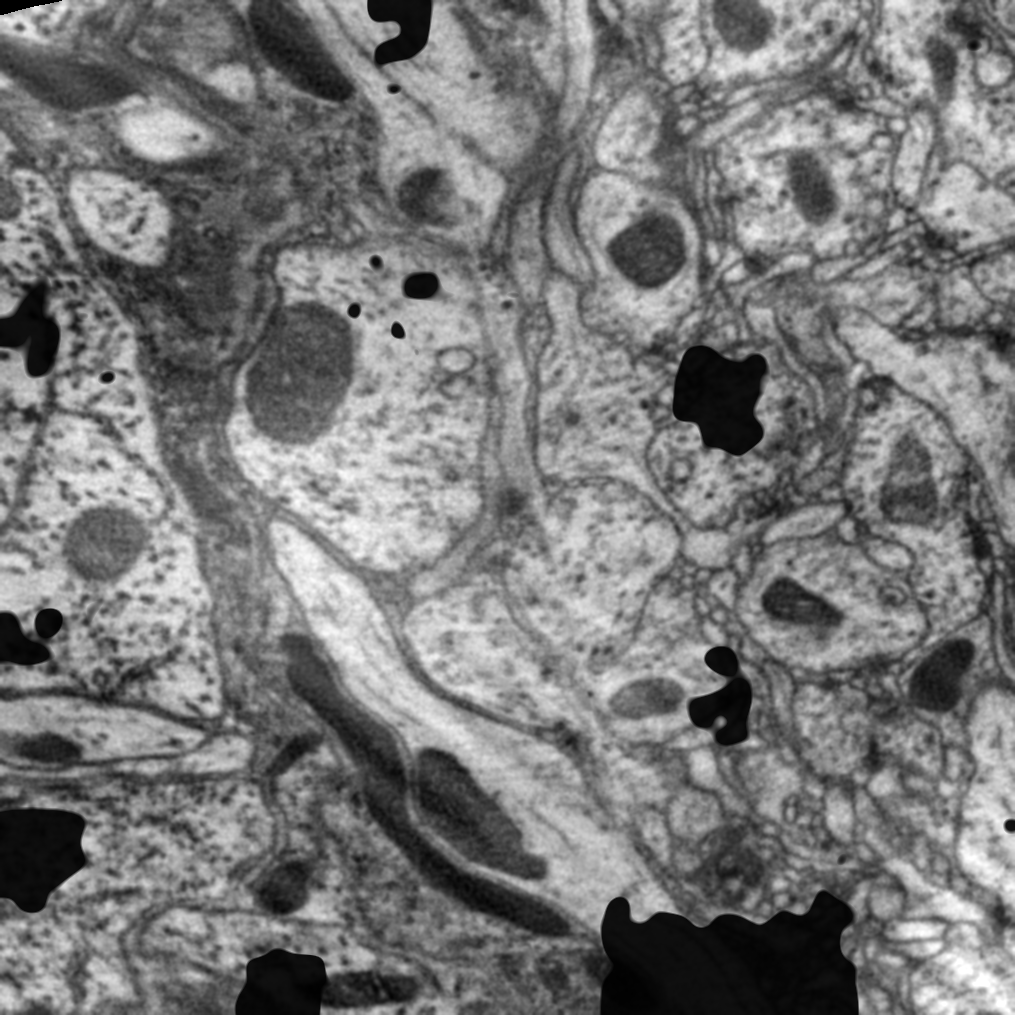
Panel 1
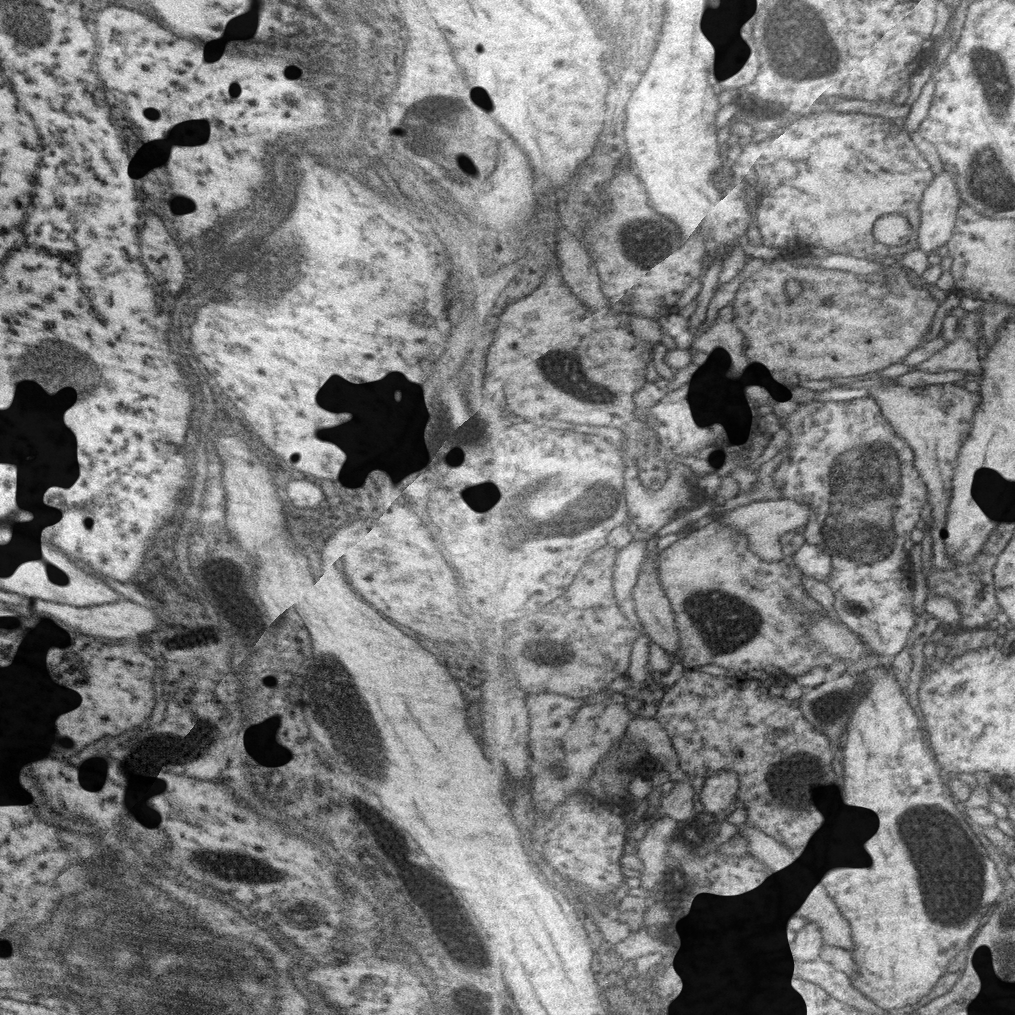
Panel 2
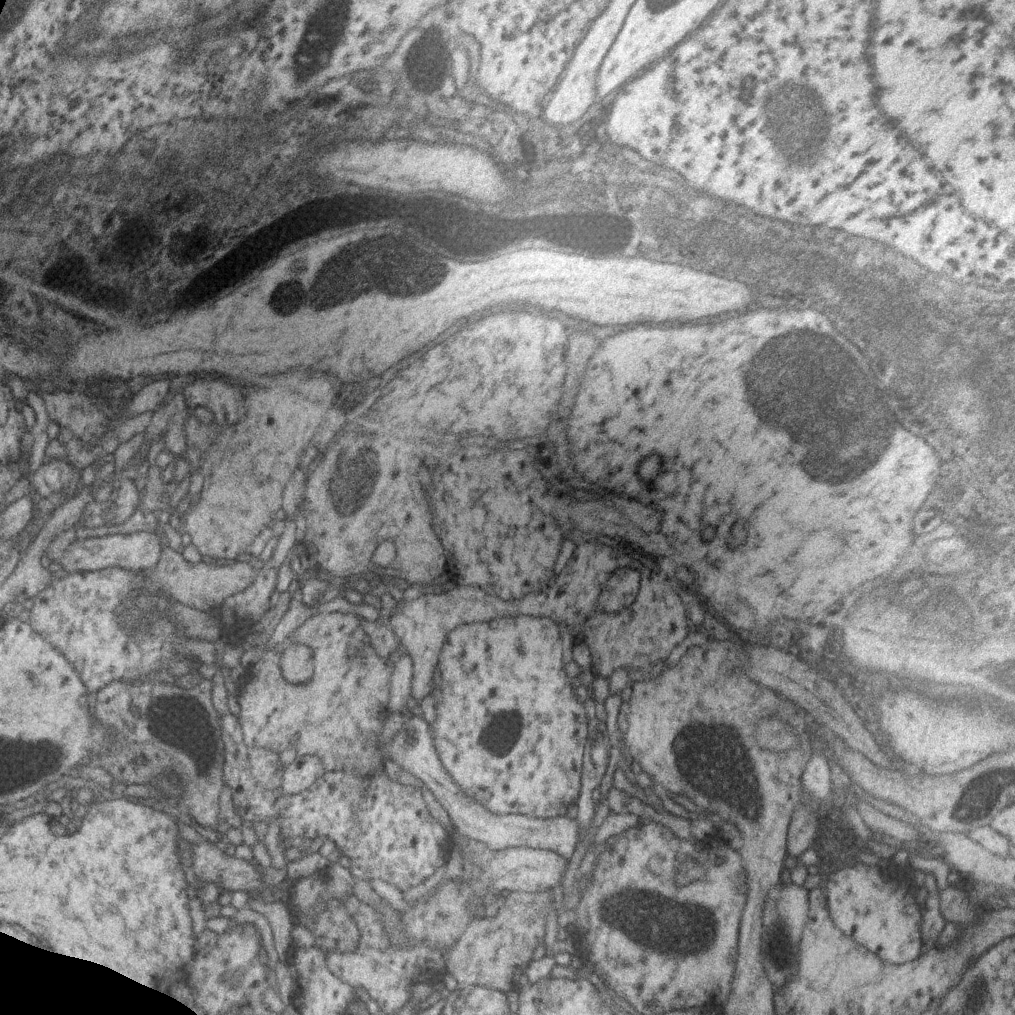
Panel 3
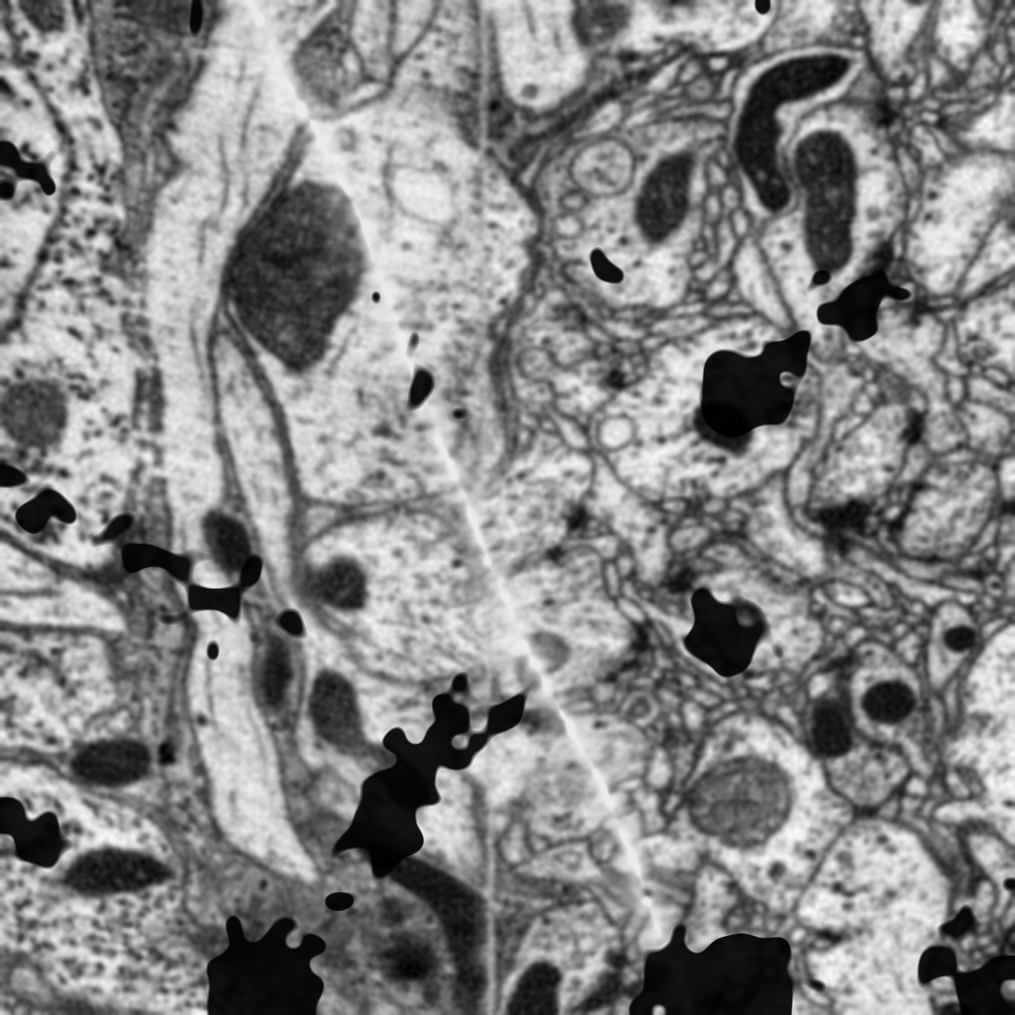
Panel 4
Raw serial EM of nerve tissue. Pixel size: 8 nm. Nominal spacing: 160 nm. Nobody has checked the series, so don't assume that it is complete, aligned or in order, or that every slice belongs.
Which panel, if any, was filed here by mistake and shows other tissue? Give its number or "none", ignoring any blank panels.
none

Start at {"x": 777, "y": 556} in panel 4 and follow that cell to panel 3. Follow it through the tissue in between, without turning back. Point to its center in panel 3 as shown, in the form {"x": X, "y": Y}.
{"x": 412, "y": 750}

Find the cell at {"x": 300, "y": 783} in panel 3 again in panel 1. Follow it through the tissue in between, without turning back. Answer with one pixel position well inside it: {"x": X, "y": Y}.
{"x": 895, "y": 556}

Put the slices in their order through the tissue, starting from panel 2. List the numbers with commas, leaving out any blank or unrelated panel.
2, 1, 3, 4

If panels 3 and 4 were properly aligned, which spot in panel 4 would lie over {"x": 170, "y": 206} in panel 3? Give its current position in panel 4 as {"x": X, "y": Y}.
{"x": 363, "y": 944}

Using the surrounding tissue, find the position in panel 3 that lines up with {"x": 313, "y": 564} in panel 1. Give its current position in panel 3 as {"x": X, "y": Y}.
{"x": 662, "y": 296}

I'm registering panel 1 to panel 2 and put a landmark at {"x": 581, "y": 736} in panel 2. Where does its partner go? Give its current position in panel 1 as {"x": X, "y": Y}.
{"x": 696, "y": 774}

